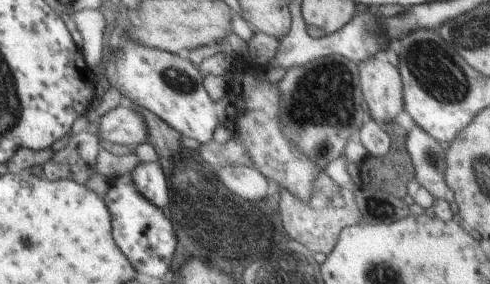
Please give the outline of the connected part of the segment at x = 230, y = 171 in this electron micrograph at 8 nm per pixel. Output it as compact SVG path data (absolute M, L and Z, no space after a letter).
M223 166L217 176L233 194L245 200L263 200L273 190L272 182L255 166Z

